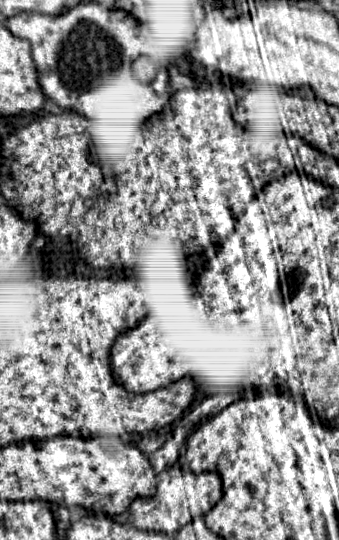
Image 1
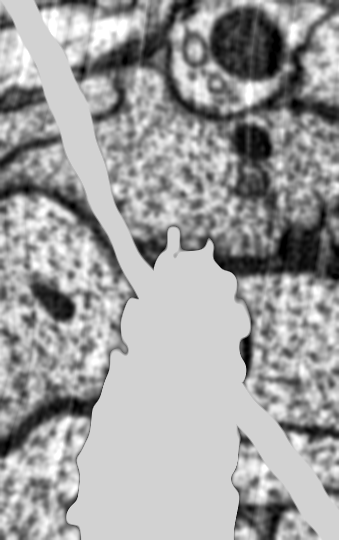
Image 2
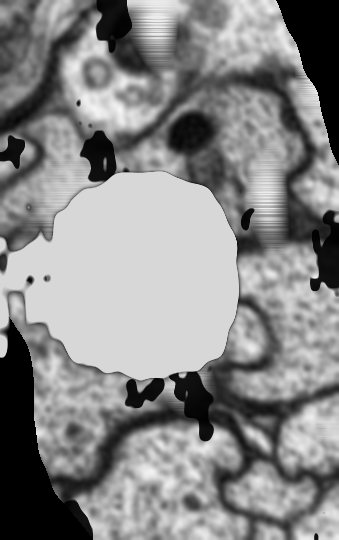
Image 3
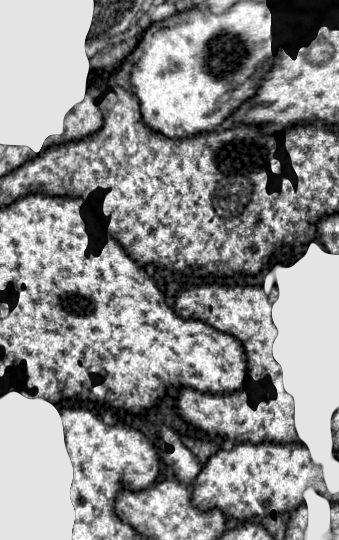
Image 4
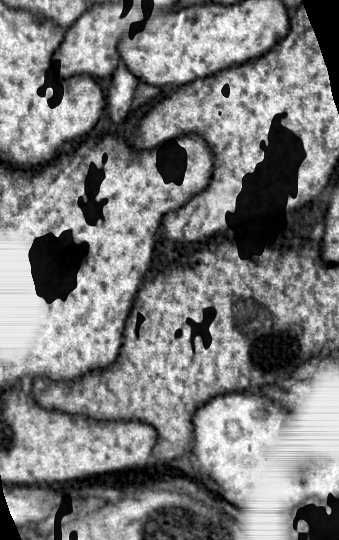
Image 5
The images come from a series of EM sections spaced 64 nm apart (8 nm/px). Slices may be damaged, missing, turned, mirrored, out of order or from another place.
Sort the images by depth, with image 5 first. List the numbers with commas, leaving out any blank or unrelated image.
5, 4, 3, 2, 1

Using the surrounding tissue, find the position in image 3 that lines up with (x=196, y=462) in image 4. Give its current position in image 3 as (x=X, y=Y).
(x=270, y=436)

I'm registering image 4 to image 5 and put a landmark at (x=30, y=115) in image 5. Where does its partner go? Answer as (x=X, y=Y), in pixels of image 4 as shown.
(x=81, y=465)

